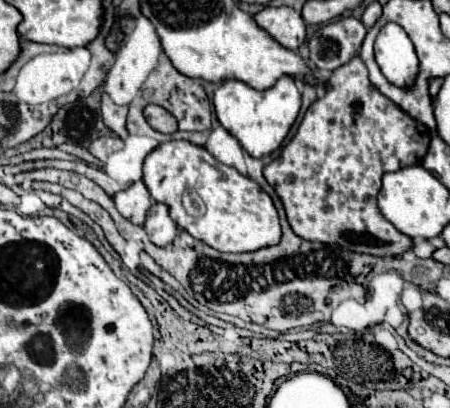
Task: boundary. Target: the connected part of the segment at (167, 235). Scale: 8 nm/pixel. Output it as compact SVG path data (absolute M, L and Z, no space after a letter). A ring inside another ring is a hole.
M154 203L146 215L144 229L150 241L158 247L166 247L178 235L178 225L172 221L168 207L164 203Z

